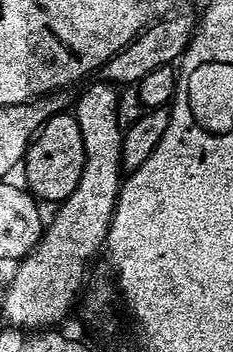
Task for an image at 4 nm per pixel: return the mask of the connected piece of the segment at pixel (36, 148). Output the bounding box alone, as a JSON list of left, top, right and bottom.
[22,112,85,204]

